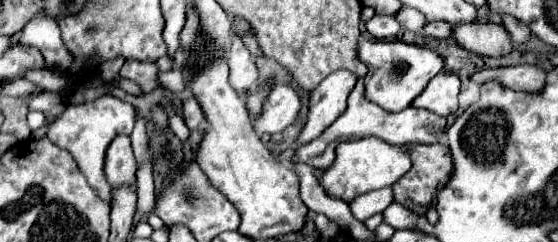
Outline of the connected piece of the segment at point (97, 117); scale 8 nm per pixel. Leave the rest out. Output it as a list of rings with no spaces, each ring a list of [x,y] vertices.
[[[101,96],[93,102],[85,102],[85,104],[69,104],[65,108],[65,112],[49,124],[47,128],[47,138],[63,148],[63,150],[69,150],[71,156],[75,158],[79,170],[85,174],[87,182],[91,184],[91,188],[97,192],[97,196],[101,200],[105,200],[107,204],[111,204],[111,184],[107,182],[105,178],[105,172],[103,172],[103,164],[105,164],[105,150],[107,146],[111,144],[111,140],[119,134],[131,134],[133,132],[133,126],[135,126],[135,110],[131,104],[119,100],[119,98],[113,98],[113,96]]]

